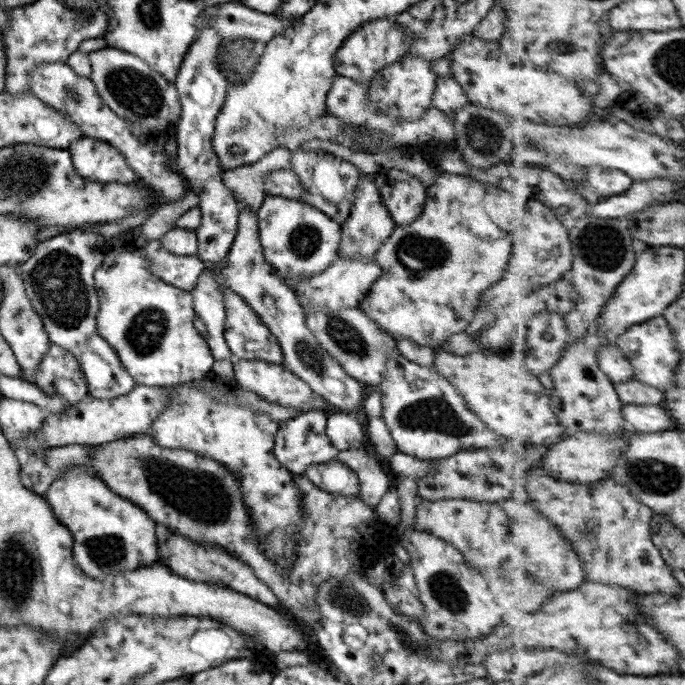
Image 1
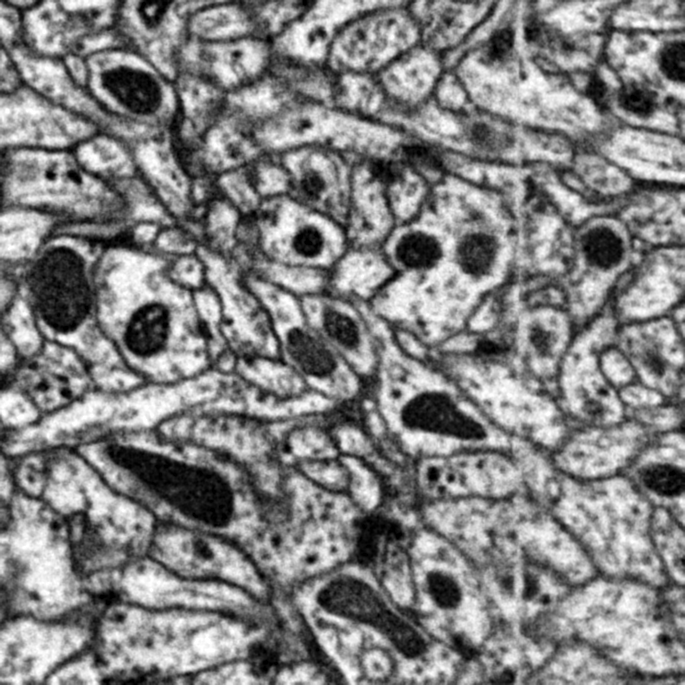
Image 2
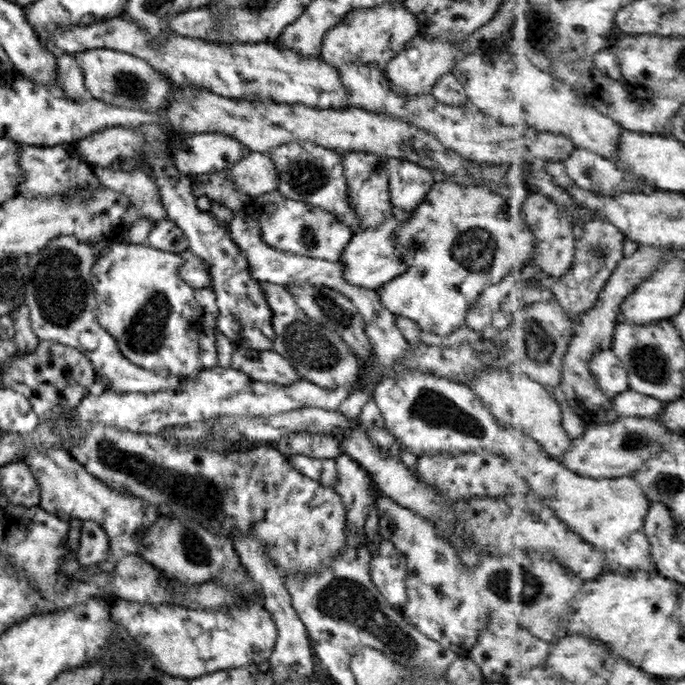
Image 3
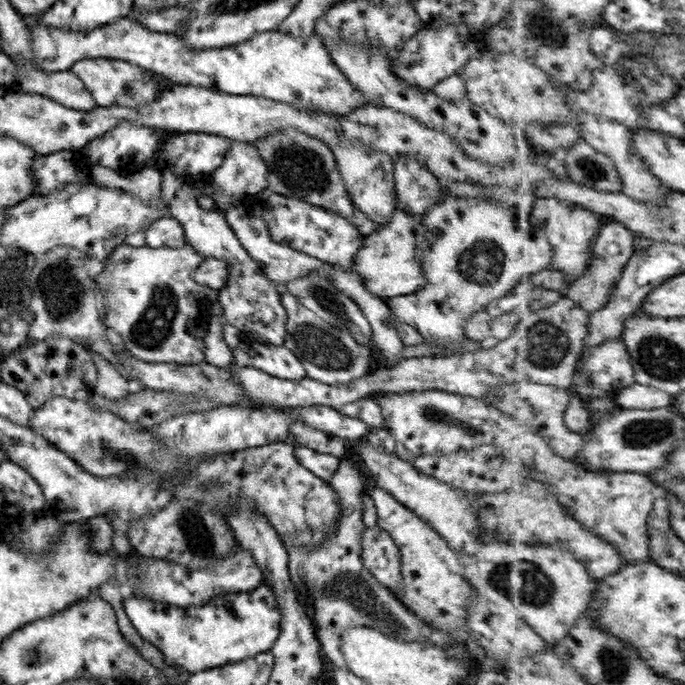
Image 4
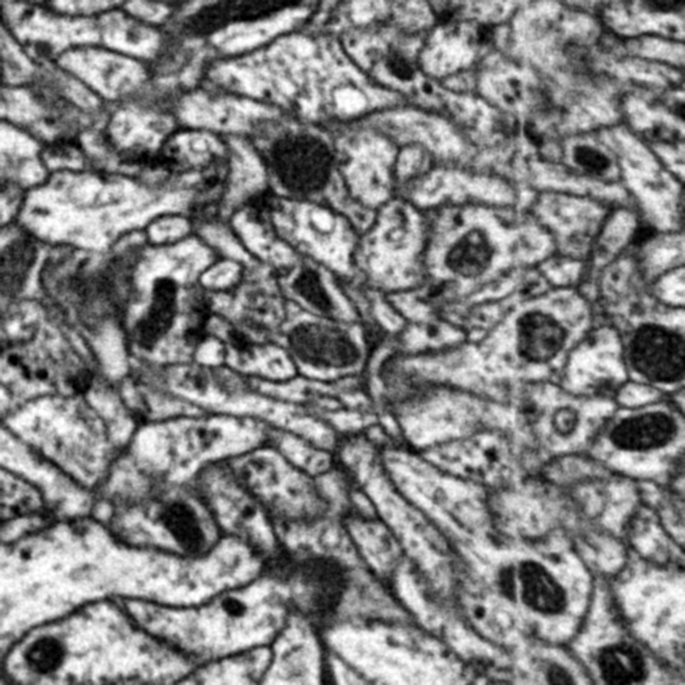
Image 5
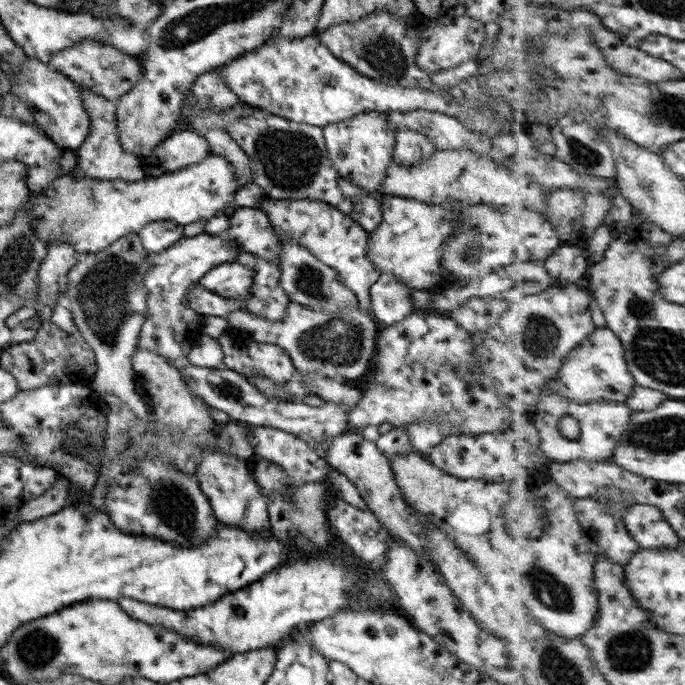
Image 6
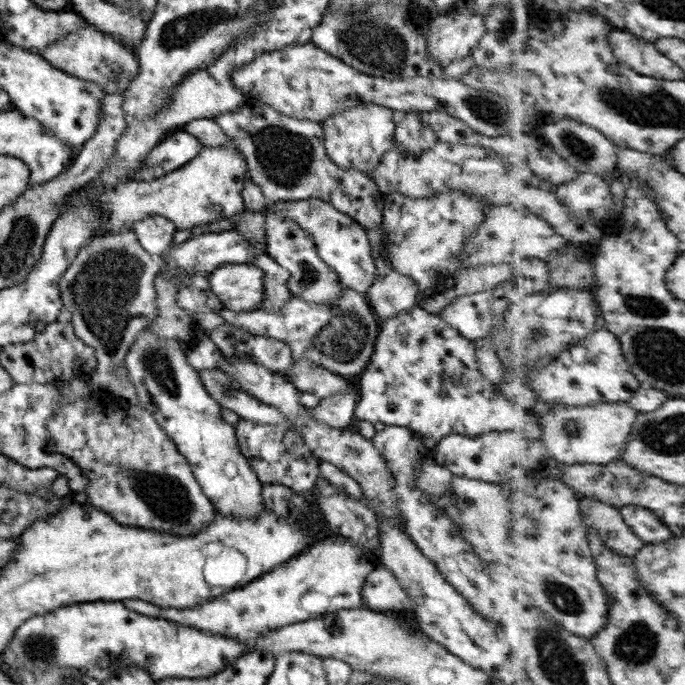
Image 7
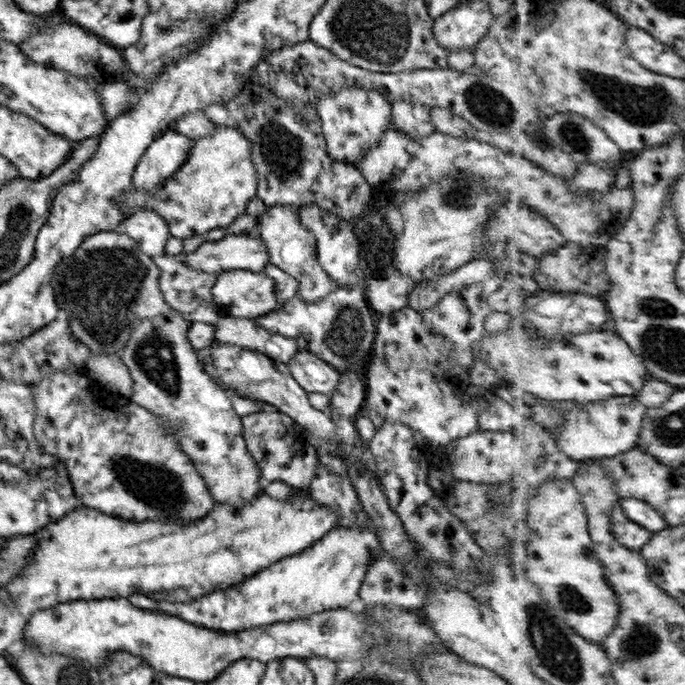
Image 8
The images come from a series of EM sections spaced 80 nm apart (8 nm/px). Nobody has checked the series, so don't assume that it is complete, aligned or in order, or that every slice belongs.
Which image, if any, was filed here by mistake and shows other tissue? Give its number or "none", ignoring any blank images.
none

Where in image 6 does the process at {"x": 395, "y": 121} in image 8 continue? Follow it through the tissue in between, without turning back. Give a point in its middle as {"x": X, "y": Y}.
{"x": 410, "y": 148}

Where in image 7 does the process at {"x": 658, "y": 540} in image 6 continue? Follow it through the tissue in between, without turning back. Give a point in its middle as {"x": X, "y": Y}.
{"x": 645, "y": 523}

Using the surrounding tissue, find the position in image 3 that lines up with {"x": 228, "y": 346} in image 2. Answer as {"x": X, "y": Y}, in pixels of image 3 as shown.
{"x": 224, "y": 343}

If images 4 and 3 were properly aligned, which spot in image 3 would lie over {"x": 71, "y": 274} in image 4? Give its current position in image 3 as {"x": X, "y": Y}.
{"x": 71, "y": 272}

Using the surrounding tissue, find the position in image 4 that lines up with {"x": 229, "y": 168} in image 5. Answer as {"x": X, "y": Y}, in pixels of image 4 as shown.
{"x": 219, "y": 166}

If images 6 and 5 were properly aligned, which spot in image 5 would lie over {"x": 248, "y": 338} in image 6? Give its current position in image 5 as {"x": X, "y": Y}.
{"x": 249, "y": 335}

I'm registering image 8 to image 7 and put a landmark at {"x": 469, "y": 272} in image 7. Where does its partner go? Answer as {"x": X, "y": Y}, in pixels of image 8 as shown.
{"x": 461, "y": 272}

